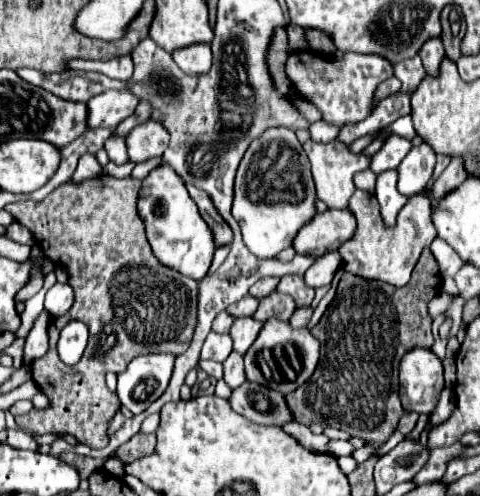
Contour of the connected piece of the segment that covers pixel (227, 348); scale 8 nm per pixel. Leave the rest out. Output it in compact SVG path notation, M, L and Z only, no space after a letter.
M210 332L204 346L202 346L202 360L224 362L232 352L232 338L230 334L216 334Z

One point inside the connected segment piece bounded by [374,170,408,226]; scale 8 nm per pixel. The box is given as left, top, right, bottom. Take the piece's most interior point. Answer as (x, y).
(391, 200)

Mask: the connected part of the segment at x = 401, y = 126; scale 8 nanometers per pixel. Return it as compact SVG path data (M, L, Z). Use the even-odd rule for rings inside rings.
M402 116L398 120L394 120L390 126L382 128L376 138L384 138L384 136L390 136L390 134L398 134L402 138L408 138L412 140L416 136L416 130L414 130L414 124L412 124L412 118L410 116Z

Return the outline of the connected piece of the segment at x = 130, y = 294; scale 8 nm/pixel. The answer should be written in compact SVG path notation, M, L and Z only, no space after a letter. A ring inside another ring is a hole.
M102 174L78 186L70 182L62 184L60 188L56 188L56 192L52 192L52 196L46 196L42 202L26 200L6 206L14 220L34 234L36 244L42 248L44 256L52 258L54 264L64 266L70 272L70 286L74 288L72 308L66 314L50 320L48 352L42 358L34 360L32 364L32 378L36 380L40 390L50 398L50 408L48 410L34 408L30 414L18 416L16 424L22 430L28 430L36 436L48 432L68 432L78 442L88 444L90 448L104 448L108 444L106 426L120 408L116 392L110 392L108 386L104 384L106 372L124 372L130 360L140 354L172 352L178 356L188 350L188 344L196 328L196 282L172 268L166 268L152 254L150 244L146 240L144 222L136 212L140 184L142 182L134 178L116 180L112 176ZM72 318L82 320L88 326L90 342L86 346L82 360L76 366L66 366L60 362L56 354L56 336L60 328Z

